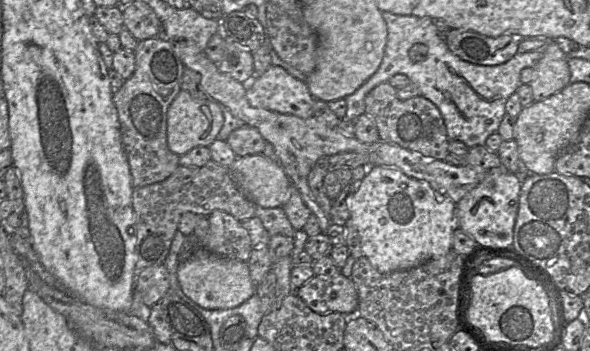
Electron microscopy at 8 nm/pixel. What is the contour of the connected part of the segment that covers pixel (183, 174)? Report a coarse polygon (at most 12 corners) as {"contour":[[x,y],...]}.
{"contour":[[179,165],[133,189],[136,273],[164,264],[184,213],[257,207],[229,168]]}

